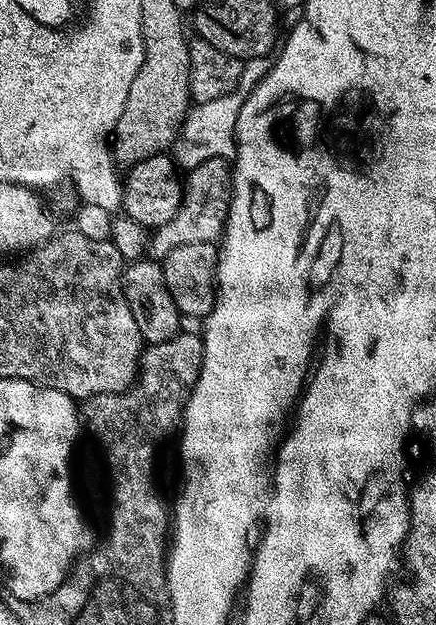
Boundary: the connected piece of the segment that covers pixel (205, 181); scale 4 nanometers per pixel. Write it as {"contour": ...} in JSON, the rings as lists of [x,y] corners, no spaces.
{"contour":[[[226,158],[204,160],[204,164],[193,167],[187,174],[190,175],[185,175],[182,203],[176,216],[153,231],[148,250],[155,259],[165,258],[180,244],[217,243],[224,233],[232,193],[231,163]]]}

